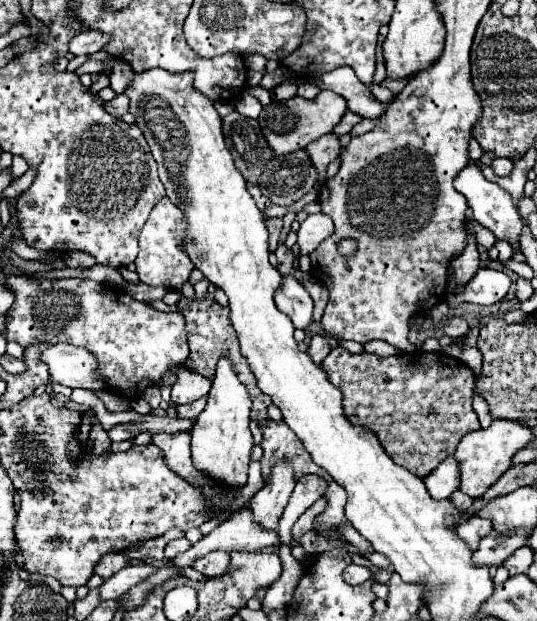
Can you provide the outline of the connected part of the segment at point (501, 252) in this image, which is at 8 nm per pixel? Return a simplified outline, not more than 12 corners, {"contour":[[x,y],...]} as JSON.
{"contour":[[497,240],[487,250],[491,260],[509,260],[511,244]]}

